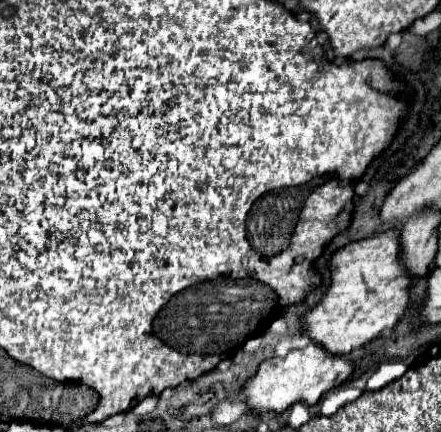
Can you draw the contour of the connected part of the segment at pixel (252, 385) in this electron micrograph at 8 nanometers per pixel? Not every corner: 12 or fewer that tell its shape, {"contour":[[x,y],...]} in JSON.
{"contour":[[318,344],[264,360],[242,384],[252,414],[314,406],[350,374]]}

